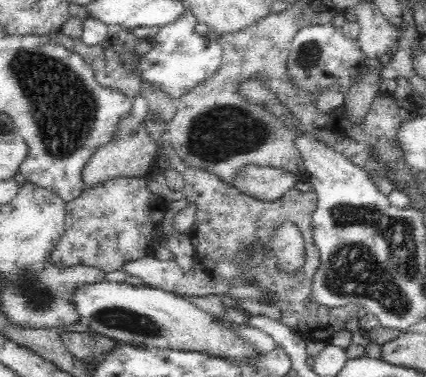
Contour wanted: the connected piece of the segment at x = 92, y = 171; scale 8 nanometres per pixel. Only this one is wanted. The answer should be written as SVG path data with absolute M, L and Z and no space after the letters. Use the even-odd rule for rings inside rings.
M145 124L141 125L133 136L117 136L110 142L102 145L84 165L81 171L83 190L99 185L104 181L116 179L123 180L127 177L142 177L151 173L153 155L155 155L155 142L149 137Z

